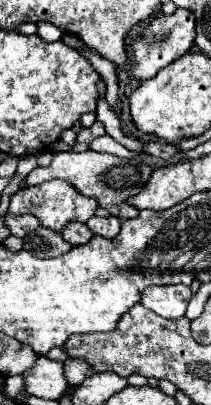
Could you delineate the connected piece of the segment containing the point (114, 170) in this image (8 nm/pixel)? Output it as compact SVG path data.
M86 150L86 152L56 152L54 160L48 168L34 168L28 176L26 176L26 184L34 186L34 184L42 184L46 180L54 180L54 178L62 178L62 180L70 180L70 184L74 184L74 188L78 188L78 192L82 192L84 196L96 198L98 204L102 208L106 208L110 214L118 216L120 220L126 218L138 218L138 208L134 208L132 204L128 204L128 198L136 196L146 182L152 176L152 168L146 164L138 164L126 158L118 158L112 154L102 154L102 152L94 152L94 150Z

